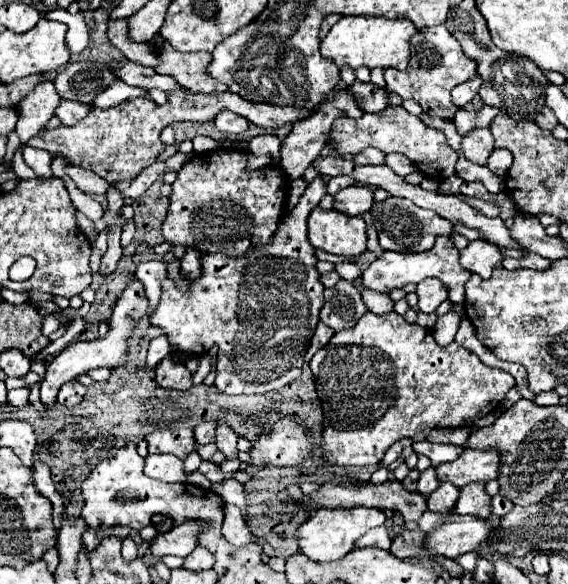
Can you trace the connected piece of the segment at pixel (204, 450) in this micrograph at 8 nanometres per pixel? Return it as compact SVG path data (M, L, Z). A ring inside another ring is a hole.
M207 443L207 445L199 445L197 447L199 455L203 461L213 461L213 463L223 463L225 455L221 455L221 451L217 451L215 443Z

